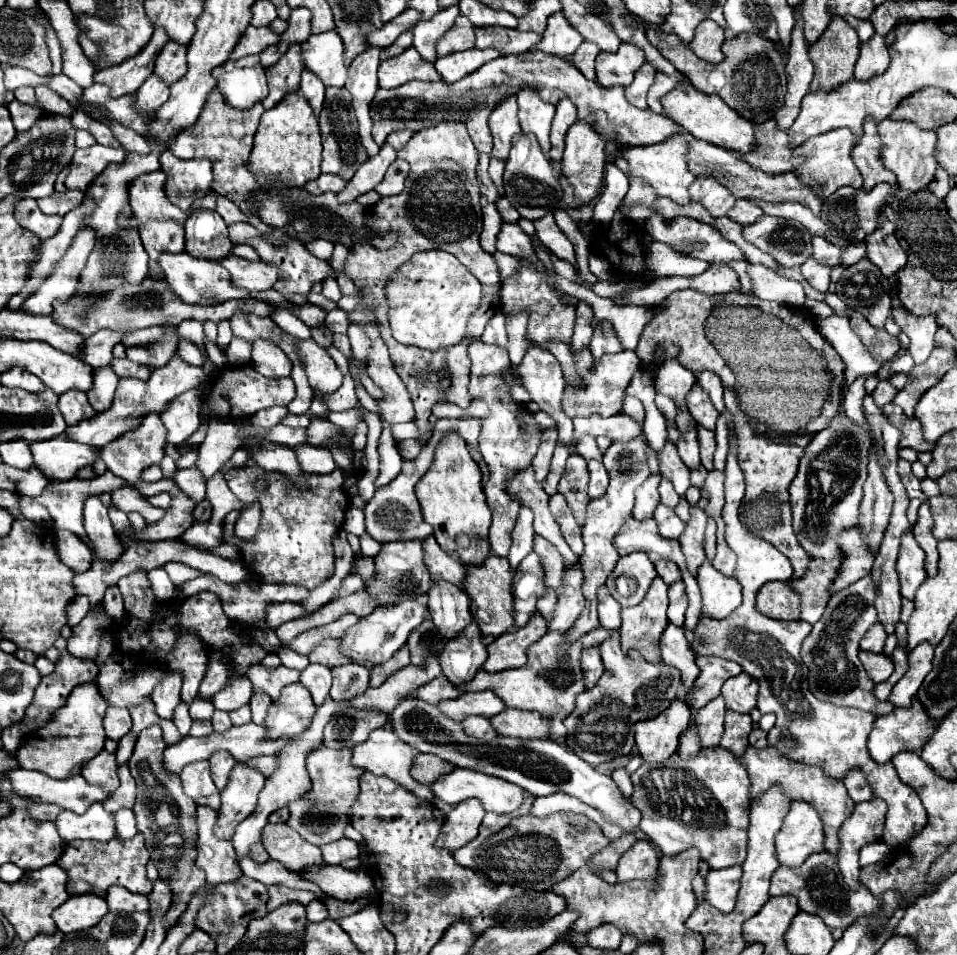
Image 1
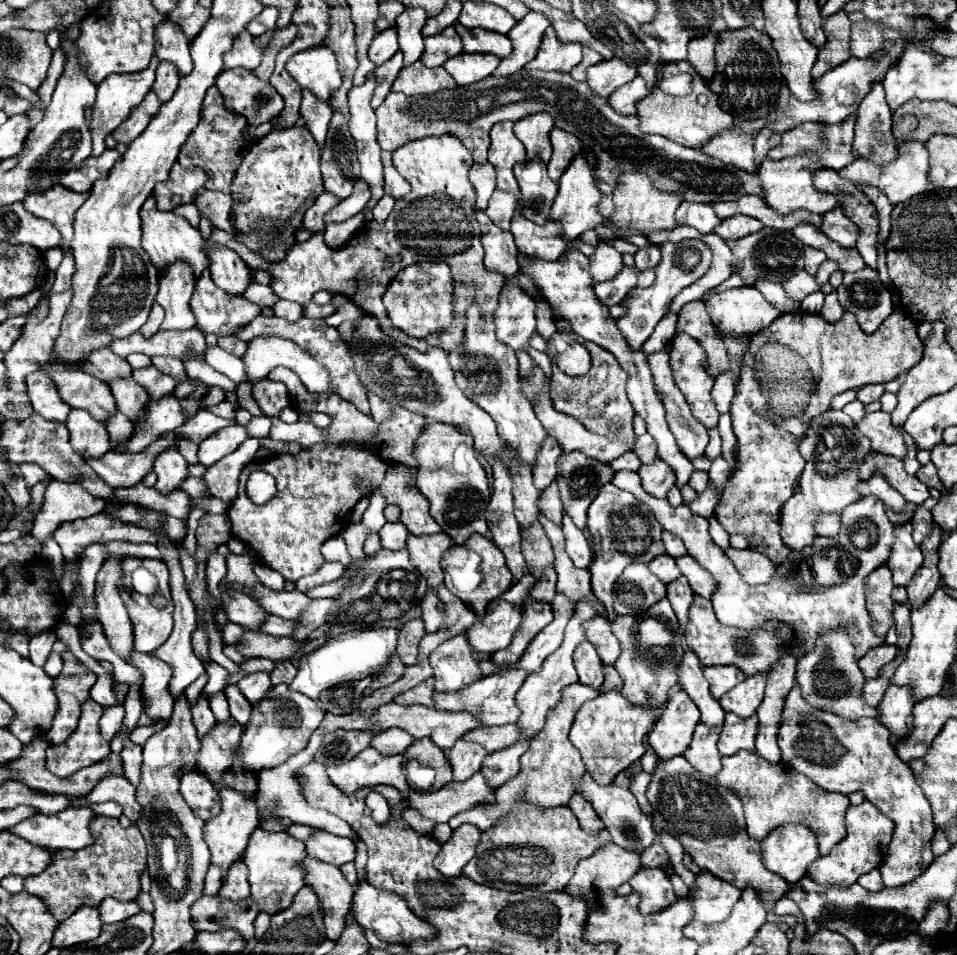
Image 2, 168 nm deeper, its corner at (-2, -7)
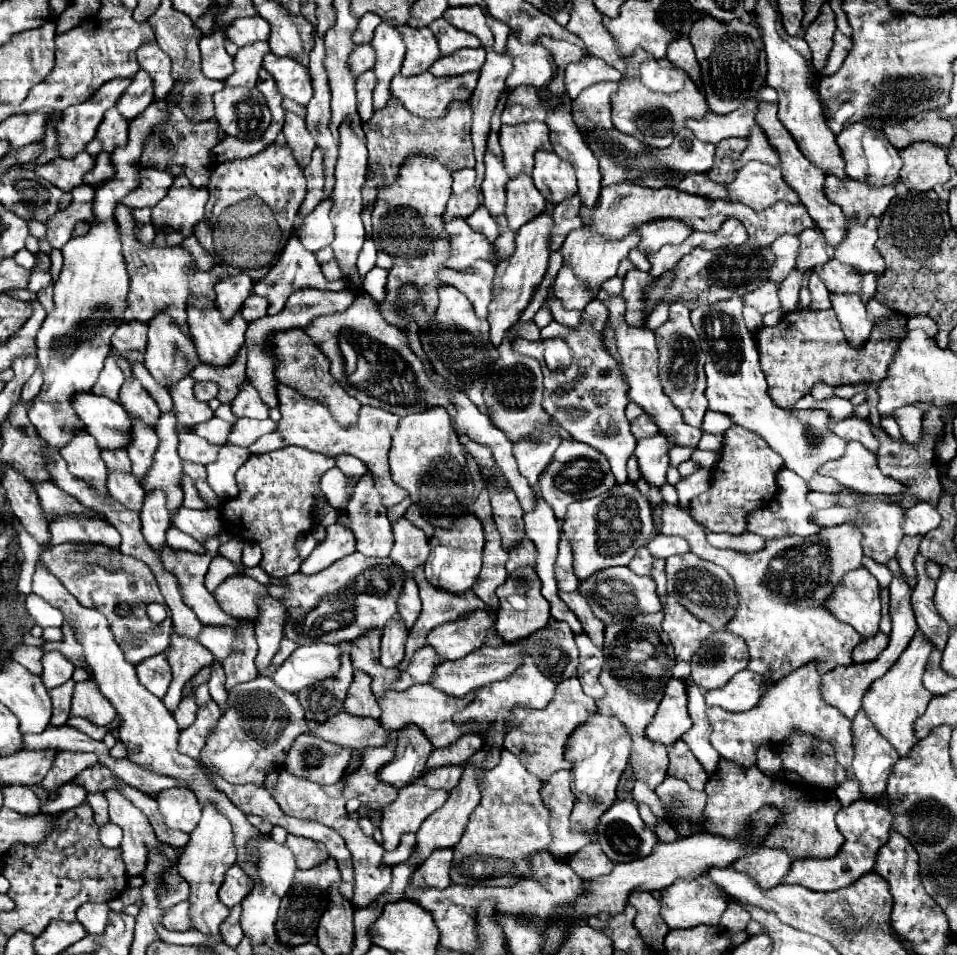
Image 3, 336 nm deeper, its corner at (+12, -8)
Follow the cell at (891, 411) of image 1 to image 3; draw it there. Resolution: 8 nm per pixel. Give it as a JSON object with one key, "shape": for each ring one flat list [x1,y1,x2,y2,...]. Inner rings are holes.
{"shape":[[852,415,844,421,830,421,830,431,836,433,838,437,844,437,846,441,860,441,872,453,878,451,878,439,874,437,872,425,868,419,860,419]]}

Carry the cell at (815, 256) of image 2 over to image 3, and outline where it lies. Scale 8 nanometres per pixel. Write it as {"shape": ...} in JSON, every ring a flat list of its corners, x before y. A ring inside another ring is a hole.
{"shape":[[782,235,772,243,772,251,776,255,776,261,770,269,770,279,772,281,784,281,788,273,796,267,796,257,798,257,798,237]]}

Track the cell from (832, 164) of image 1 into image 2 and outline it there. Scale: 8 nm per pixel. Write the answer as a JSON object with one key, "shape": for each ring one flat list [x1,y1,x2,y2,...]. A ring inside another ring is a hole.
{"shape":[[796,156,796,158,782,158,778,162,764,158,758,180,764,190,766,204,776,210,778,214,788,214,794,210,808,210,812,214,826,214,832,208,836,208,836,196,828,196,822,192,816,192,812,188,812,172,820,168,820,162,812,156]]}

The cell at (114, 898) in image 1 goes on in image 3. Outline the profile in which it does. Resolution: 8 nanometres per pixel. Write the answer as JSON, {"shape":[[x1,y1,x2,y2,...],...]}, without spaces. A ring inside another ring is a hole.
{"shape":[[86,903,78,909,78,921,84,925,84,929,92,935,98,935,106,929,106,921,108,921,108,913,110,907,106,903,94,905,94,903]]}

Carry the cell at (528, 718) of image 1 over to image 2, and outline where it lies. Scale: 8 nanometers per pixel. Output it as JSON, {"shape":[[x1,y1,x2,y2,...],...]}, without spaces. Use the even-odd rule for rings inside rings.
{"shape":[[514,724,476,728,472,732,466,732,464,740,480,744,482,748,486,748,486,752,496,752,496,750,502,750,506,746,512,746,518,740,518,730]]}

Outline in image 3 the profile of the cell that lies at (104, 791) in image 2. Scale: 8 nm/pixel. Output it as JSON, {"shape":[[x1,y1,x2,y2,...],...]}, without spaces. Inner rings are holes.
{"shape":[[108,789,104,791,104,797,110,803,110,821,116,823,124,831,124,839,120,847,122,847,122,857,126,863,128,877,144,873,148,847,160,849,172,861,178,859,178,849,160,843,146,815,138,807,134,807,120,791]]}

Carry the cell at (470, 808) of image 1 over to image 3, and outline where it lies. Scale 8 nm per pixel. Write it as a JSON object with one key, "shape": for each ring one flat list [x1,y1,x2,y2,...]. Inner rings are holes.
{"shape":[[438,849,434,851,412,875,414,885,418,887,438,887,446,889,452,881,448,877,452,863,452,849]]}

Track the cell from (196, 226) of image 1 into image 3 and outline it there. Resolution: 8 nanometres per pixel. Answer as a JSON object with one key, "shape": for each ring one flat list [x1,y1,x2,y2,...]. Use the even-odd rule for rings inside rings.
{"shape":[[248,273,228,275,216,281,214,291,216,291,216,305,222,317,228,321,234,313,242,309,244,299,252,293,252,279]]}

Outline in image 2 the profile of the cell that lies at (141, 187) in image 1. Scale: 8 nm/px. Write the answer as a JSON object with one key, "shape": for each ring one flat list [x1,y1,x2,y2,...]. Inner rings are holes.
{"shape":[[152,196,144,202,144,206,140,210,140,218,142,218,142,248,148,252,152,264,156,266,158,272,162,272,168,264,174,264,178,260,192,266,194,278,198,278,208,268,208,254,204,252,206,242,200,236,200,232,190,226,190,222,186,218,176,216,174,212,160,212,156,208,156,200]]}

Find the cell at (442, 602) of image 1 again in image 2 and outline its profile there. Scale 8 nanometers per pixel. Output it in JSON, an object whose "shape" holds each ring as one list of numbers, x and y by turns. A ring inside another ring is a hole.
{"shape":[[428,588,420,606,422,606,422,620,424,620,426,632,436,632,444,620,444,606,432,588]]}

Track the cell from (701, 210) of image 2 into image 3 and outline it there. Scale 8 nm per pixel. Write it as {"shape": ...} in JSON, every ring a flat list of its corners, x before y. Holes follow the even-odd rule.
{"shape":[[658,219,642,227,642,239,638,249,642,253,658,251,668,243,682,243,692,233,692,227,678,219]]}

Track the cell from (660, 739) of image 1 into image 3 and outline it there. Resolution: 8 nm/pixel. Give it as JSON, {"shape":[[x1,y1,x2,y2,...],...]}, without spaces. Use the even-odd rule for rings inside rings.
{"shape":[[672,677,664,689,664,697,654,719,646,727,646,737,650,737,650,741,658,741,670,747,682,737,682,733,690,729,690,725,692,721,686,709,684,679]]}

